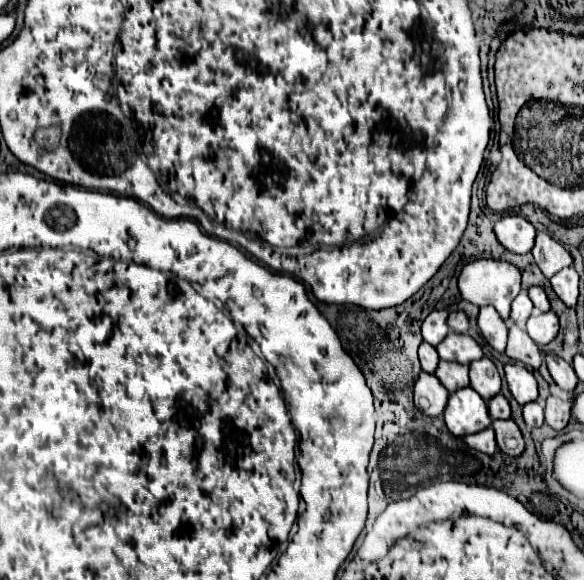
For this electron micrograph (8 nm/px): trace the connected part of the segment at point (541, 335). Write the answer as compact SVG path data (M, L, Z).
M554 311L546 313L534 313L526 323L528 335L542 347L550 343L558 335L558 317Z

